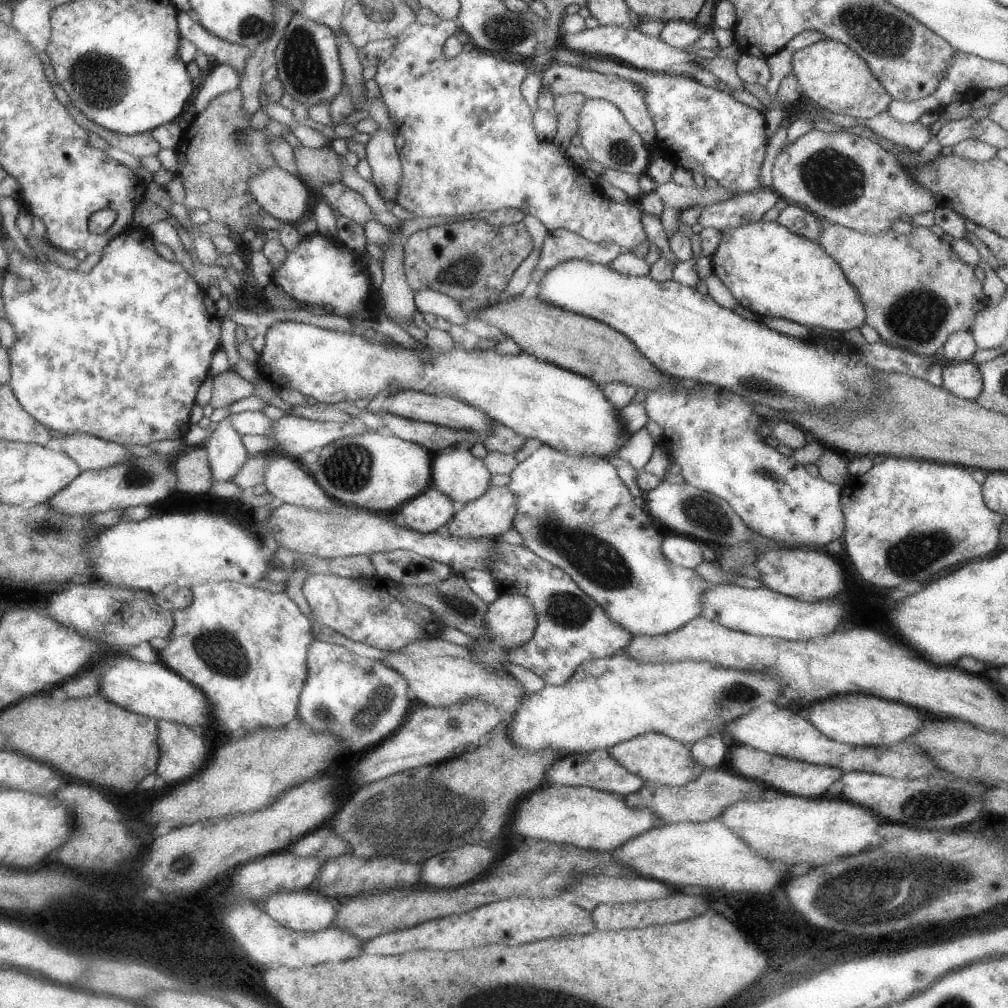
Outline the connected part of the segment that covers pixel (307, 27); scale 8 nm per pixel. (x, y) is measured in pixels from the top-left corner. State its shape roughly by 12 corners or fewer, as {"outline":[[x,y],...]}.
{"outline":[[292,14],[274,49],[283,91],[309,107],[339,94],[333,31]]}

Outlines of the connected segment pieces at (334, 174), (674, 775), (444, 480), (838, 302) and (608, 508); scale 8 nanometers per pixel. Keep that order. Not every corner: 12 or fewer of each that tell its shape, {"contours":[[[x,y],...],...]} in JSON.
{"contours":[[[294,148],[300,179],[316,195],[341,182],[341,158],[331,148]],[[659,733],[607,752],[646,783],[678,787],[704,770],[688,745]],[[470,450],[431,461],[431,486],[459,507],[489,488],[490,472]],[[777,221],[721,231],[712,273],[757,317],[859,328],[855,288]],[[546,444],[508,474],[522,545],[629,636],[699,615],[616,464]]]}

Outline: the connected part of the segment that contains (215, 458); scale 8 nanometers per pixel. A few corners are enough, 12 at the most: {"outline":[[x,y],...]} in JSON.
{"outline":[[227,417],[204,449],[215,483],[247,462],[247,447]]}

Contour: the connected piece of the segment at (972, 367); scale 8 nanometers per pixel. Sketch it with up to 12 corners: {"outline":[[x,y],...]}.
{"outline":[[971,361],[942,368],[942,387],[959,398],[977,400],[983,388]]}

